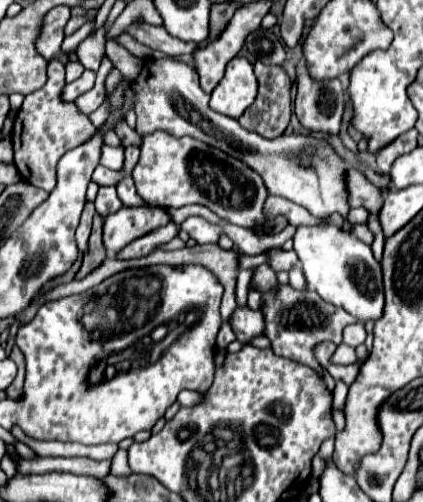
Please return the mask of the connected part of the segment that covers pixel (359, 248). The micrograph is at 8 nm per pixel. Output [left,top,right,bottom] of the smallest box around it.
[294,226,384,322]

